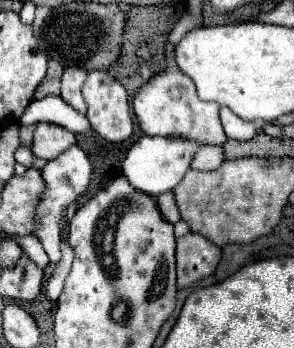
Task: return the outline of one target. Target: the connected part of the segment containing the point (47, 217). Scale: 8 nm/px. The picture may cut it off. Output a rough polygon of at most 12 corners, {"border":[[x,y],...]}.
{"border":[[74,144],[46,162],[34,234],[60,262],[64,212],[88,190],[92,164]]}

